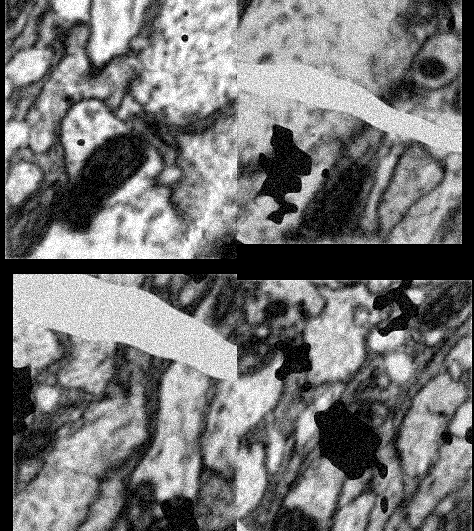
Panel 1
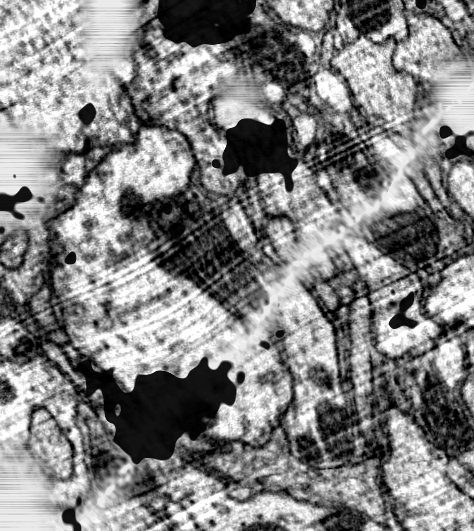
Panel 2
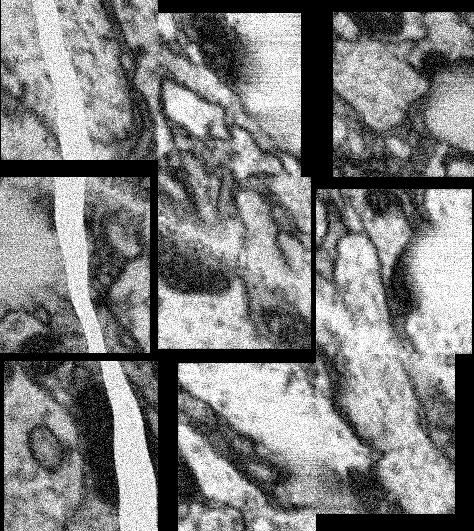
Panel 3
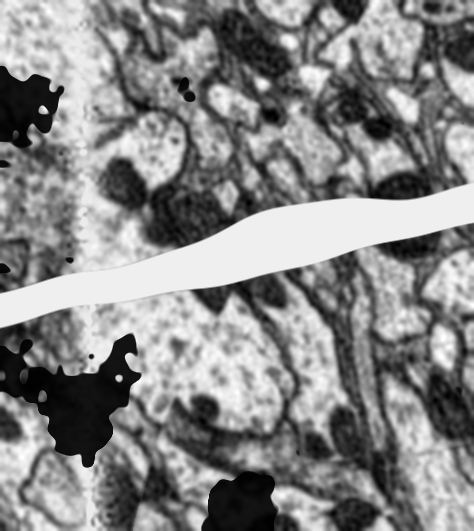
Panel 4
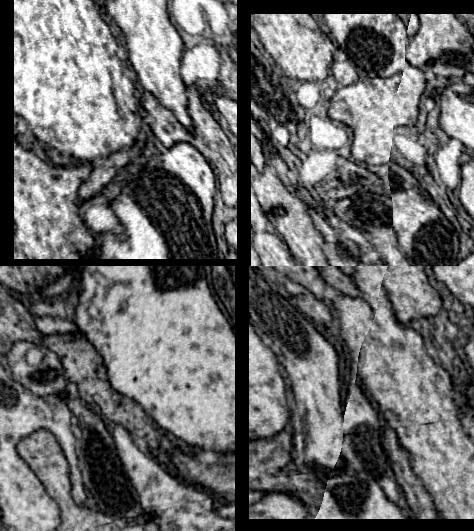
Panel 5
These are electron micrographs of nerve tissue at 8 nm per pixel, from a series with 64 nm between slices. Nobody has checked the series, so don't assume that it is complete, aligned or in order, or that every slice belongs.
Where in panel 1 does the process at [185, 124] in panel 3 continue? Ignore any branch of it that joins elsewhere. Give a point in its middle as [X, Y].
[29, 66]

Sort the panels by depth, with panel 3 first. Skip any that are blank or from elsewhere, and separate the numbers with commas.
3, 5, 1, 4, 2

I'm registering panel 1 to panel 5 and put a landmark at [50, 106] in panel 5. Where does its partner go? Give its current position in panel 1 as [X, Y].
[220, 75]

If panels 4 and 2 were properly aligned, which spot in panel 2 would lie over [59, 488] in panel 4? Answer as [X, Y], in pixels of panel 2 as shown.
[52, 446]

